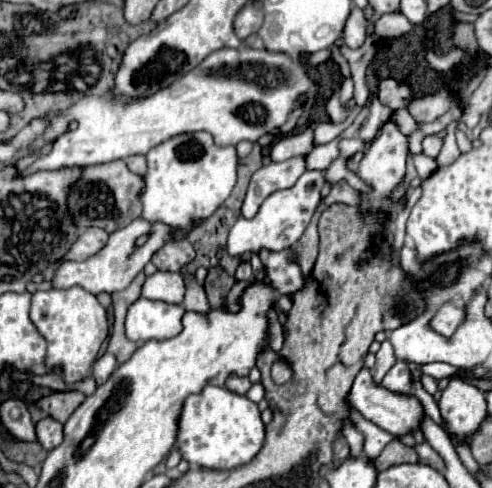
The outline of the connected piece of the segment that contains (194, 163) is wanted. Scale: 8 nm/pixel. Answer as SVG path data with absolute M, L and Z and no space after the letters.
M209 132L179 134L155 146L147 154L149 170L145 174L145 192L141 194L143 218L159 220L177 230L177 240L185 238L191 220L209 218L231 194L237 180L235 148L217 148Z

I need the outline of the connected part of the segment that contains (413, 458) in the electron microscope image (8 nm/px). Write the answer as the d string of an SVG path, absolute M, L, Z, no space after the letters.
M391 440L383 448L383 452L377 458L373 458L373 466L377 466L377 472L383 472L389 466L403 464L403 462L415 464L415 462L419 462L419 458L417 458L417 452L409 446L405 446L401 440Z

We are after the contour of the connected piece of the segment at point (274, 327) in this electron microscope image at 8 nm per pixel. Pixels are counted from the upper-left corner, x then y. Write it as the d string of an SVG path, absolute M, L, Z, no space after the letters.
M271 310L269 316L271 316L271 318L269 318L269 345L270 348L273 348L273 352L279 352L281 346L283 346L284 336L281 322L279 322L279 318L277 318L277 310Z

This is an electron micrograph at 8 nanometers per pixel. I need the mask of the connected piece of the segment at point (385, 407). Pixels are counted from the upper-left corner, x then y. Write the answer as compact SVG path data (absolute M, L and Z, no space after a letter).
M363 368L351 388L349 394L349 404L359 410L367 420L371 420L373 424L377 424L379 428L383 428L385 432L393 434L393 436L405 436L411 434L413 430L419 430L421 426L421 416L417 416L417 410L423 410L423 406L419 404L419 398L415 394L409 394L409 398L405 398L405 394L393 394L391 390L385 390L381 384L375 384L373 374L369 368Z

